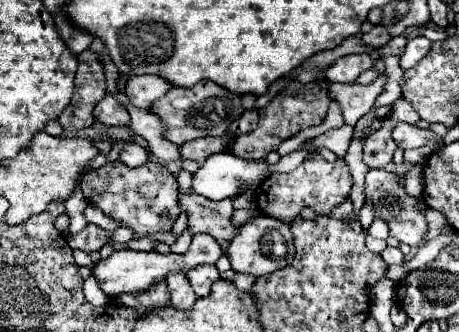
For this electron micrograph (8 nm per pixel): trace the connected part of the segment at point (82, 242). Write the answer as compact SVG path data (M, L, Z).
M87 225L81 233L69 235L67 243L71 249L81 249L85 253L91 253L91 251L99 251L103 247L103 241L107 241L109 237L111 237L109 231L105 231L97 225Z

